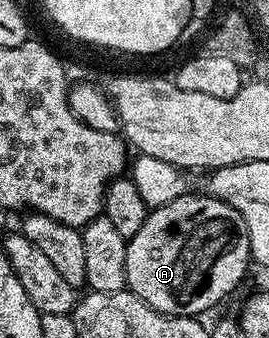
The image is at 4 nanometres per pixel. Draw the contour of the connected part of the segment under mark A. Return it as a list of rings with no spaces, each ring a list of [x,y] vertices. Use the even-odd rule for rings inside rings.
[[[195,195],[152,207],[145,226],[127,241],[127,288],[166,316],[202,317],[242,282],[252,259],[245,218],[213,195]]]

